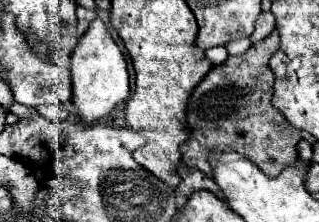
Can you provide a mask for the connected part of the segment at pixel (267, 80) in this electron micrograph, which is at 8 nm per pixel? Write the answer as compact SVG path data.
M274 30L270 36L266 36L260 42L254 42L244 54L240 56L228 56L228 60L220 66L212 66L212 70L204 76L204 80L196 86L188 100L188 128L192 132L190 140L180 146L184 164L202 170L206 176L214 178L208 154L210 152L238 152L246 154L266 176L274 178L278 176L286 166L298 160L296 144L300 142L300 134L286 122L284 114L274 108L272 96L274 96L274 74L268 66L270 56L276 52L276 42L278 42L278 32Z

